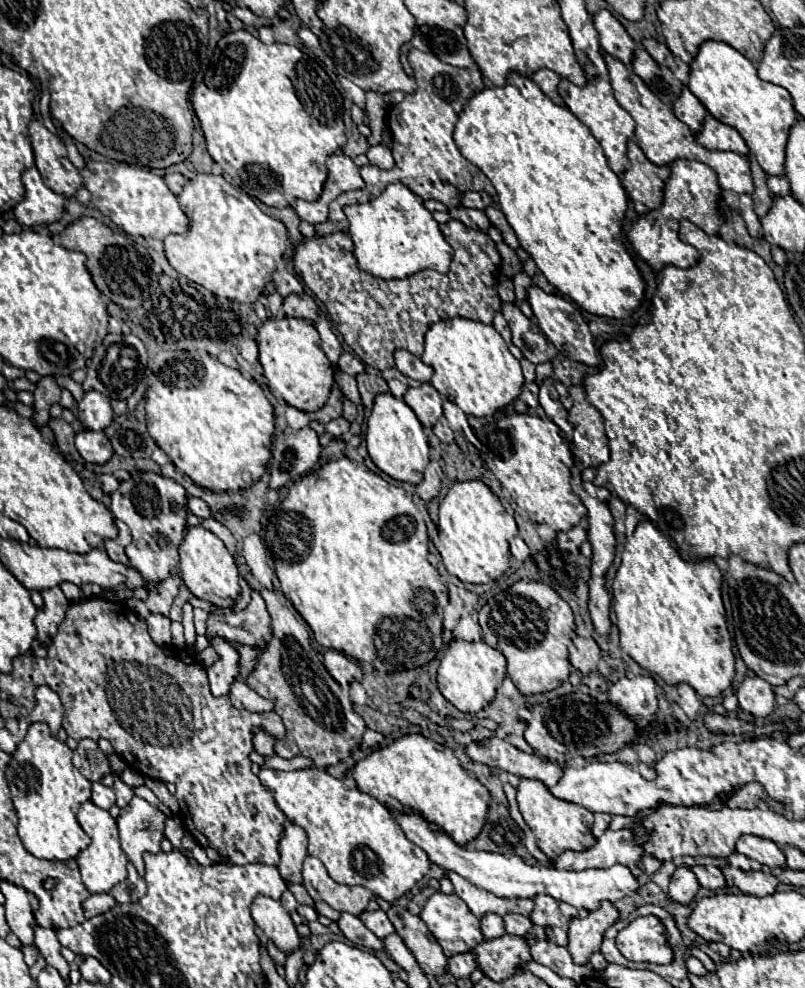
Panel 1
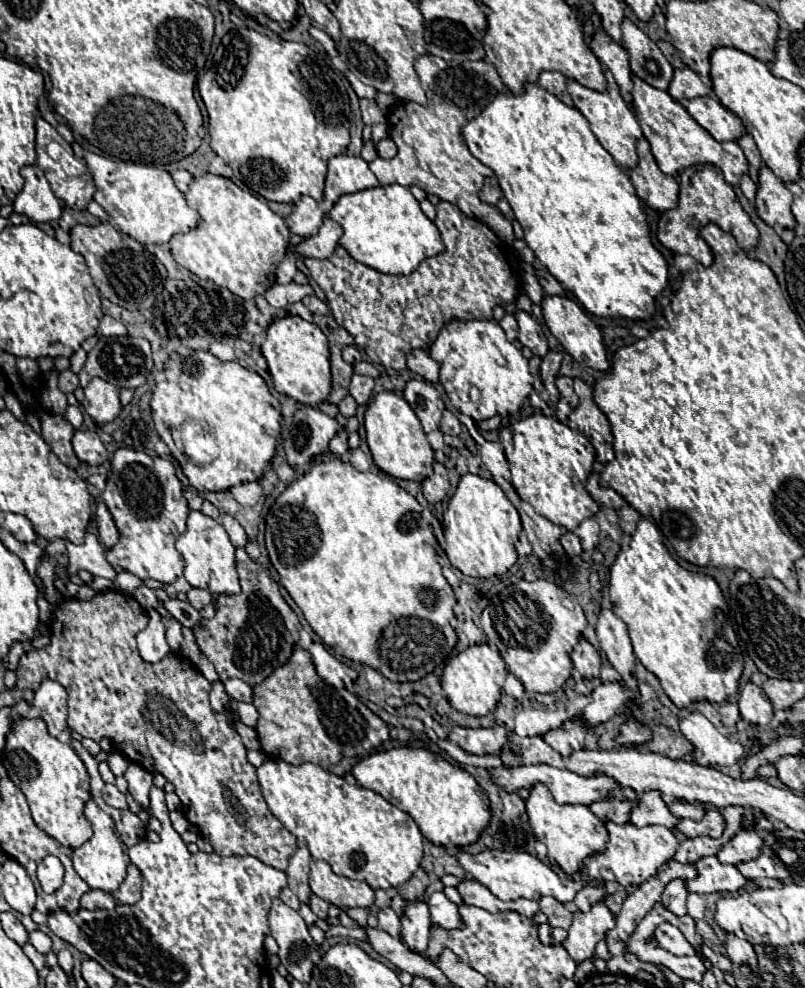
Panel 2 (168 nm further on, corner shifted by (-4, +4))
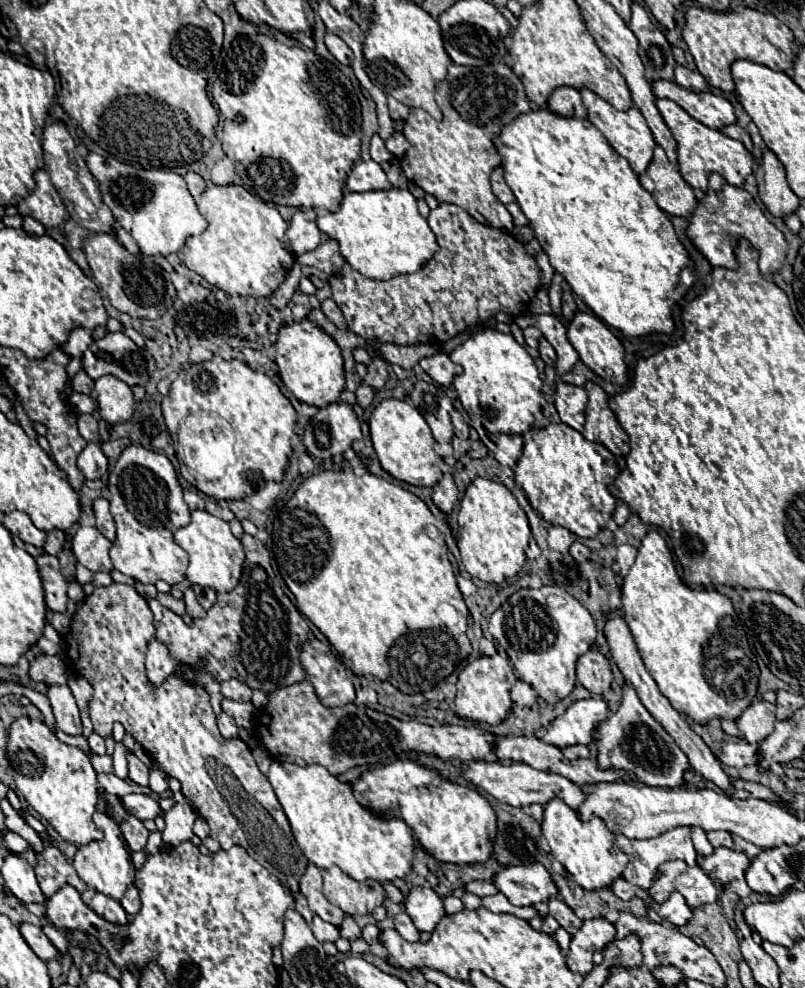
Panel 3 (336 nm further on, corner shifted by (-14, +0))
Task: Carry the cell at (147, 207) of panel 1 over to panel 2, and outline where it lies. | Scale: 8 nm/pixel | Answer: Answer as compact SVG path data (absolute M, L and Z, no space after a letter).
M77 142L72 144L76 157L84 159L88 171L92 173L96 193L94 201L112 217L118 231L136 239L142 245L148 243L168 243L176 233L188 233L196 227L198 215L192 211L168 171L163 166L152 163L134 163L112 157L103 157L83 149Z

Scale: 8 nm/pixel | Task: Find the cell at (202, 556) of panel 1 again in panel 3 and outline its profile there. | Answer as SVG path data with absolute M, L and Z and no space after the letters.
M192 511L192 521L174 533L176 543L190 555L190 565L186 571L186 579L194 585L210 587L216 593L232 591L244 567L244 551L240 539L236 539L230 531L230 525L208 511Z

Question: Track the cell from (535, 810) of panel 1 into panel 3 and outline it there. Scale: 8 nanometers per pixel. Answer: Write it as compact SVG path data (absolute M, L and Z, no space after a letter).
M554 797L544 805L542 835L546 837L554 859L560 861L564 869L572 875L572 879L584 889L610 887L612 881L622 875L628 863L628 857L614 849L614 833L606 827L602 819L592 817L590 821L582 821L578 811L570 809L558 797Z

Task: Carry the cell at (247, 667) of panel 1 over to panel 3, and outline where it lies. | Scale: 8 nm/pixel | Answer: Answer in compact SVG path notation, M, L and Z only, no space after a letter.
M246 533L240 541L246 553L240 583L230 593L218 593L216 605L208 609L204 619L194 619L194 625L190 627L182 617L162 607L156 599L148 599L148 605L154 613L156 639L162 639L168 645L174 659L180 659L190 667L200 659L206 659L206 671L218 681L242 679L250 689L272 693L306 677L300 663L300 645L308 641L310 629L276 579L268 549L256 537Z

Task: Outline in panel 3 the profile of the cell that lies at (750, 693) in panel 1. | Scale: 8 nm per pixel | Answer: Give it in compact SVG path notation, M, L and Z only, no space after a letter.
M754 699L750 707L736 719L736 725L748 743L758 743L766 739L774 731L774 723L776 723L776 705L764 699Z

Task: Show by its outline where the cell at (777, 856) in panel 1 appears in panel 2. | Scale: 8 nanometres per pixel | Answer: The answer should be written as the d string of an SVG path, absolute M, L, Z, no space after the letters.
M740 829L728 843L722 845L716 857L720 859L720 863L738 865L742 861L756 859L760 855L760 847L762 847L762 837L756 831Z

